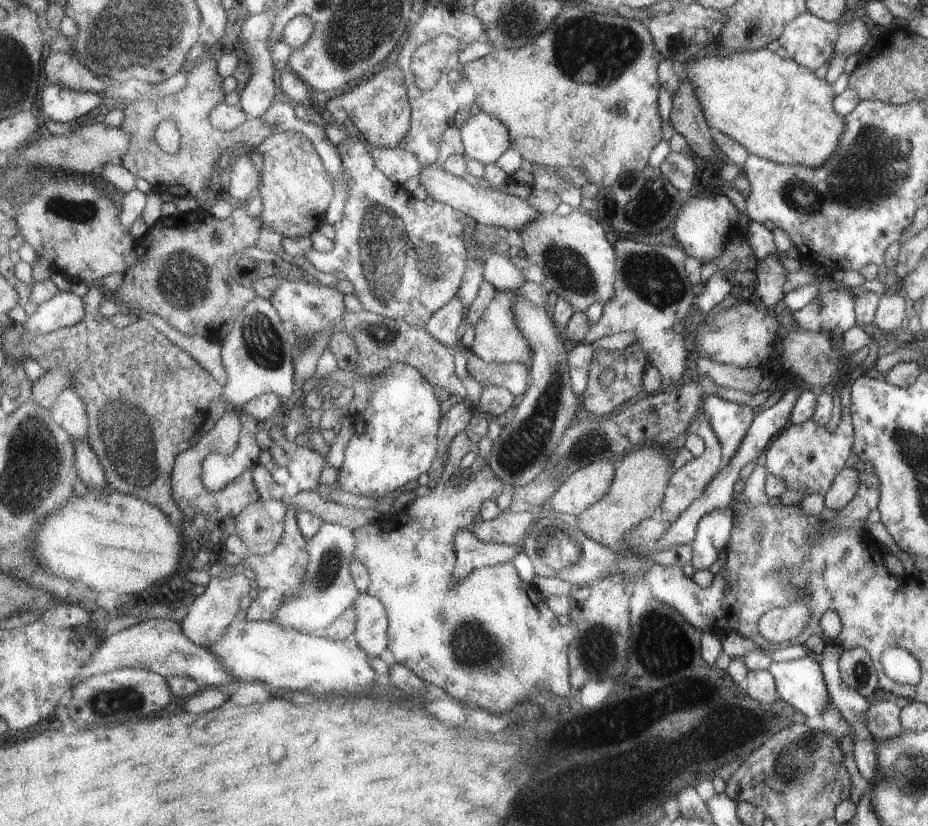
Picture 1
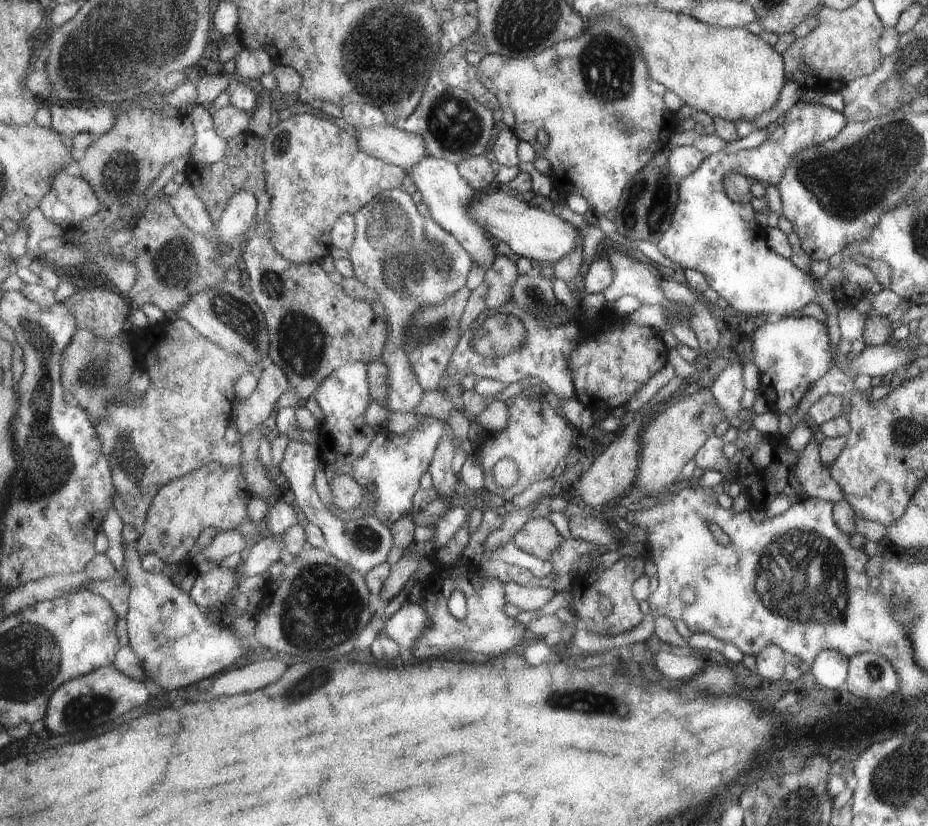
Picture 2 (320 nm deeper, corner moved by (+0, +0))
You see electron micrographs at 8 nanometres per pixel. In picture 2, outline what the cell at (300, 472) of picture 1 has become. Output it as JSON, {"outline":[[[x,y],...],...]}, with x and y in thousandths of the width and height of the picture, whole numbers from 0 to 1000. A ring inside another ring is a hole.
{"outline":[[[376,574],[360,575],[355,591],[360,613],[377,621],[391,608],[395,598],[395,593],[388,588],[380,575]]]}

